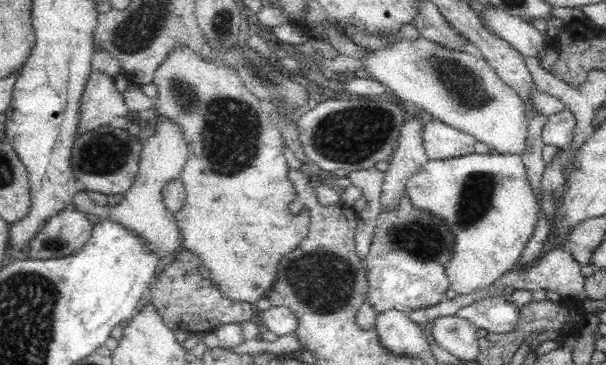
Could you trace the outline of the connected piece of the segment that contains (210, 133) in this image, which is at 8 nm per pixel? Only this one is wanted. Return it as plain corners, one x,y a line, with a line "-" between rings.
179,47
177,50
171,51
158,70
154,72
152,83
157,88
157,96
153,99
152,104
154,112
158,116
170,117
170,120
177,121
178,127
182,128
182,133
188,146
189,160
185,162
183,172
179,174
179,179
183,183
184,188
184,208
180,209
179,213
173,213
173,220
175,220
176,228
179,228
180,239
182,240
180,249
181,251
189,251
199,257
201,265
211,273
209,280
212,280
216,288
219,288
221,296
239,303
256,303
259,298
266,296
275,286
279,262
281,262
283,256
293,252
307,238
309,222
311,222
307,209
301,211
298,217
289,211
289,204
297,199
297,192
295,192
294,185
290,183
290,177
288,176
289,167
283,155
282,134
277,130
277,126
271,122
271,109
267,104
261,102
261,99
257,99
240,82
239,77
237,77
237,74
233,70
229,69
229,67
219,66
219,64
201,59
199,55
191,51
191,47

